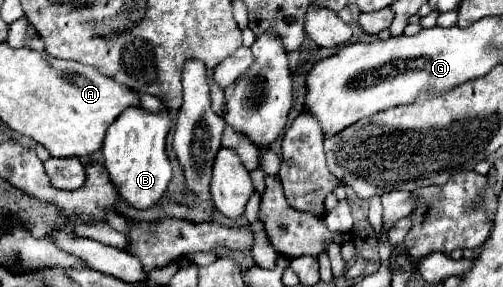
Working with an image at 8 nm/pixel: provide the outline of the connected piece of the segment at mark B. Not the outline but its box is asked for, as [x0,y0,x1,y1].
[103,107,171,209]

